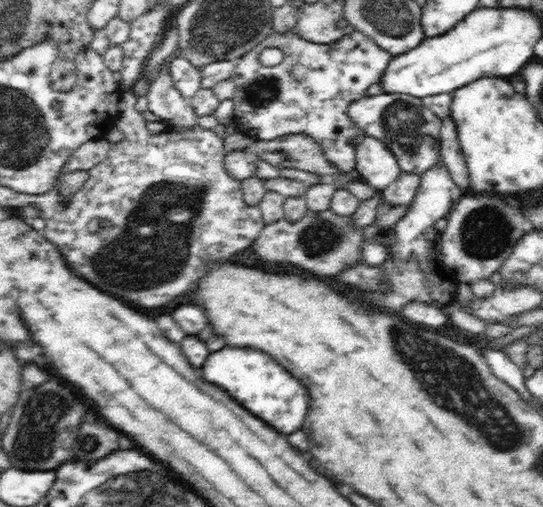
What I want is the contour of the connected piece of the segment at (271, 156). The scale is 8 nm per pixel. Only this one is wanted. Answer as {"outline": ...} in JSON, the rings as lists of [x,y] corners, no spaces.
{"outline":[[[303,133],[282,135],[270,141],[256,140],[248,148],[254,155],[278,169],[292,167],[316,173],[327,179],[336,178],[338,173],[336,167],[326,161],[319,143]]]}

